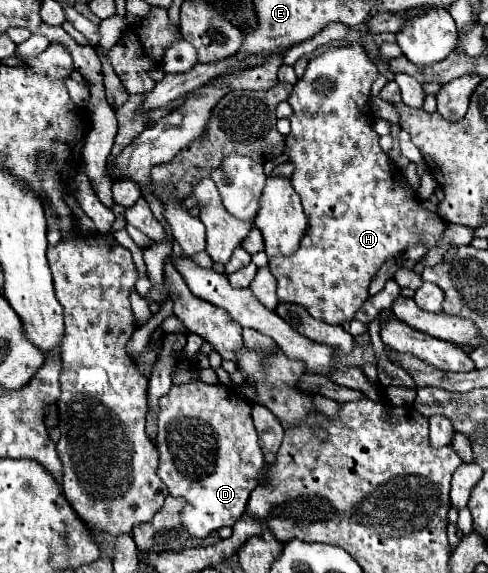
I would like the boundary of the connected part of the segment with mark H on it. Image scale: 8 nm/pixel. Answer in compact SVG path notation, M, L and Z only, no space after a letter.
M348 44L348 46L338 46L338 48L328 48L326 52L318 54L316 58L312 58L308 62L308 68L306 68L306 74L304 78L300 78L296 84L294 84L294 92L292 96L288 98L290 106L294 108L294 114L290 116L290 124L292 124L292 132L286 136L286 154L290 156L290 162L294 162L296 170L292 174L292 184L294 184L294 190L298 192L300 200L302 200L302 206L304 206L304 214L308 218L308 230L304 232L302 240L300 240L300 248L292 254L292 256L274 256L270 258L270 272L274 274L274 278L278 280L278 298L282 302L292 302L292 304L300 304L304 306L310 316L318 318L318 320L324 320L328 324L344 324L348 320L354 318L354 314L362 308L362 304L368 300L368 284L370 280L376 276L376 272L380 270L380 266L394 258L396 254L400 252L406 252L410 246L418 244L418 242L424 242L428 248L436 246L436 242L440 240L444 228L446 228L446 222L442 218L436 218L432 212L428 212L426 208L422 208L422 202L420 198L408 188L406 184L406 178L402 174L400 168L396 168L388 154L382 152L382 148L378 146L378 134L372 130L372 112L370 112L370 86L372 82L378 78L378 70L376 66L372 64L372 60L368 58L368 54L364 52L364 48L360 44Z

